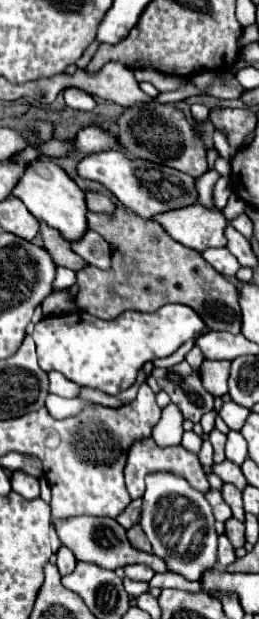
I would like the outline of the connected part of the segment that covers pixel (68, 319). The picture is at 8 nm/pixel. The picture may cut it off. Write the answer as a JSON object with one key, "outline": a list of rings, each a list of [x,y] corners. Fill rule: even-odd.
{"outline":[[[167,304],[153,314],[129,310],[111,322],[95,318],[85,310],[47,316],[35,324],[33,340],[37,344],[39,366],[45,372],[57,370],[81,386],[115,396],[135,382],[137,370],[145,362],[173,354],[183,342],[195,338],[195,334],[203,330],[205,324],[193,308],[185,304]]]}

